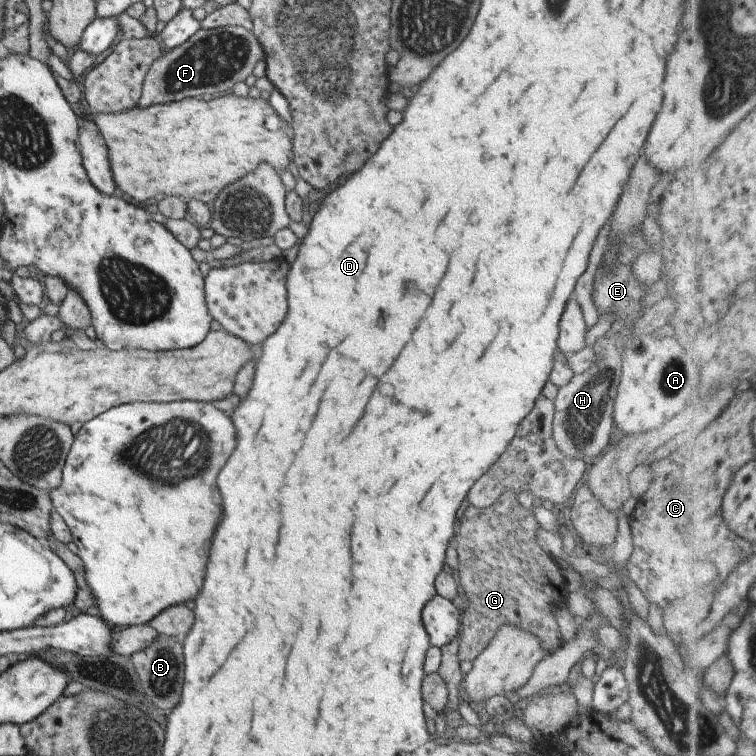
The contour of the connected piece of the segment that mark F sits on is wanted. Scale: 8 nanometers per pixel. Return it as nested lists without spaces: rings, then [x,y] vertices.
[[[239,26],[217,29],[200,29],[184,44],[165,50],[150,67],[143,84],[138,108],[157,104],[180,102],[184,98],[201,98],[204,94],[214,96],[232,92],[234,84],[244,82],[254,66],[264,59],[263,47],[253,32]]]

